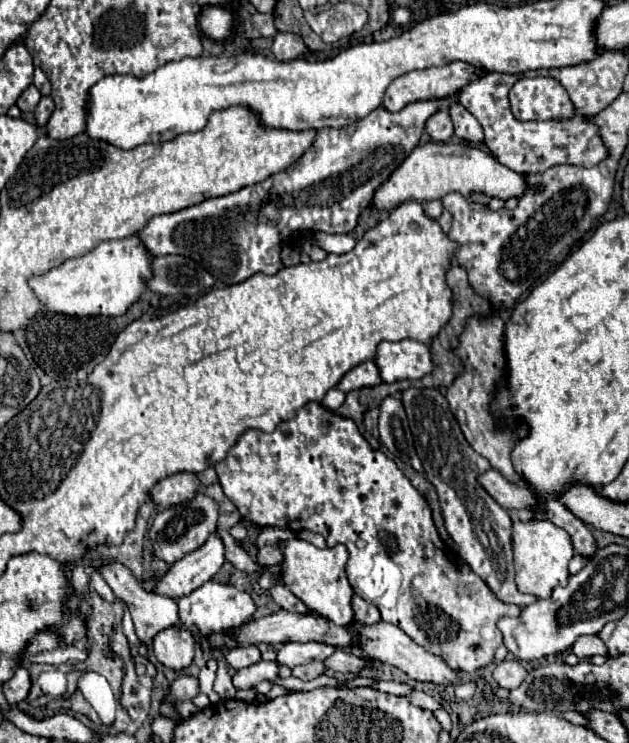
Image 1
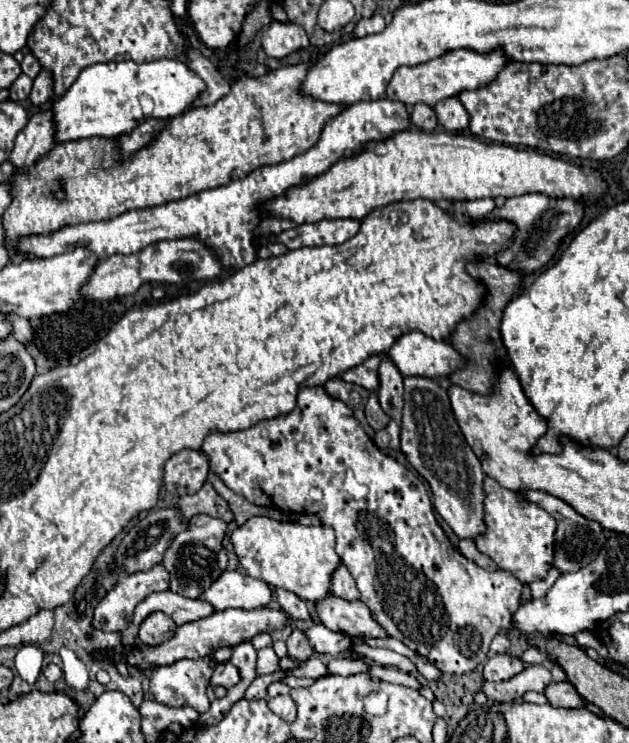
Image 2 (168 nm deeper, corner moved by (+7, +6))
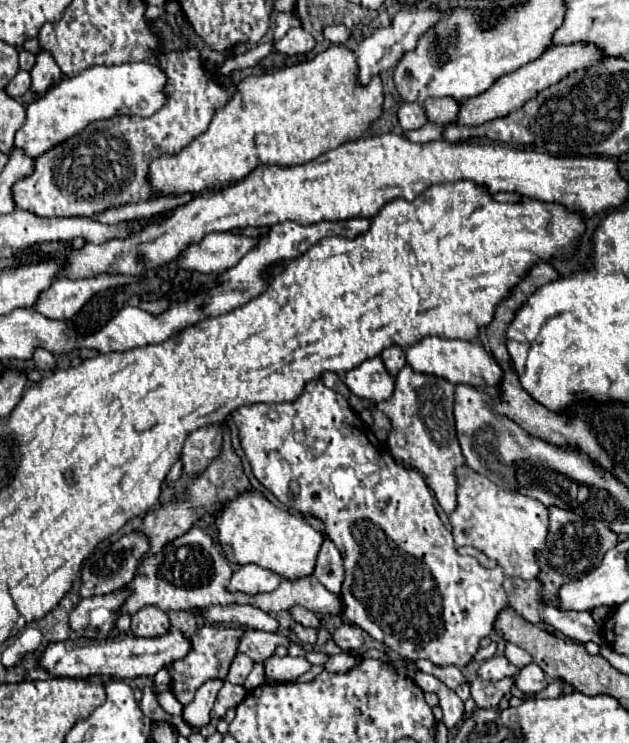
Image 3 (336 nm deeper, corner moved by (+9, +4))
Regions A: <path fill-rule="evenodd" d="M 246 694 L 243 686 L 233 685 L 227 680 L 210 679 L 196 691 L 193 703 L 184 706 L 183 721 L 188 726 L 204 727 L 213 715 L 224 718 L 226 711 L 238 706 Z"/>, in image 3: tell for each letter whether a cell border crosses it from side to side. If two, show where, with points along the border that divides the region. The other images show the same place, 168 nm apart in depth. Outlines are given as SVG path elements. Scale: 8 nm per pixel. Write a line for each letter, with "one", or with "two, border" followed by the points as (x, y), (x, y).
A: two, border (225, 680), (212, 705), (212, 715)

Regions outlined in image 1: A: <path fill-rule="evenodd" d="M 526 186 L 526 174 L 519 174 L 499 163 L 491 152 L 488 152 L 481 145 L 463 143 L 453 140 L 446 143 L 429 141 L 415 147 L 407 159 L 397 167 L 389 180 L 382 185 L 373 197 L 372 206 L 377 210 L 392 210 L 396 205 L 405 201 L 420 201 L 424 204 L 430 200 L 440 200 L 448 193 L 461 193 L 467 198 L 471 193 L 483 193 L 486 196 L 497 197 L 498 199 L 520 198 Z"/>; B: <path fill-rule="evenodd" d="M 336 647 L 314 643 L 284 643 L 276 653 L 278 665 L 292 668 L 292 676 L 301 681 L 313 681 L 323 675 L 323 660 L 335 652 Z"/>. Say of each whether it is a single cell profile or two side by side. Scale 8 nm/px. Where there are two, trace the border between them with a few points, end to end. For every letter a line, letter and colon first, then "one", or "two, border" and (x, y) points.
A: one
B: two, border (322, 662), (312, 660), (297, 664), (292, 668)

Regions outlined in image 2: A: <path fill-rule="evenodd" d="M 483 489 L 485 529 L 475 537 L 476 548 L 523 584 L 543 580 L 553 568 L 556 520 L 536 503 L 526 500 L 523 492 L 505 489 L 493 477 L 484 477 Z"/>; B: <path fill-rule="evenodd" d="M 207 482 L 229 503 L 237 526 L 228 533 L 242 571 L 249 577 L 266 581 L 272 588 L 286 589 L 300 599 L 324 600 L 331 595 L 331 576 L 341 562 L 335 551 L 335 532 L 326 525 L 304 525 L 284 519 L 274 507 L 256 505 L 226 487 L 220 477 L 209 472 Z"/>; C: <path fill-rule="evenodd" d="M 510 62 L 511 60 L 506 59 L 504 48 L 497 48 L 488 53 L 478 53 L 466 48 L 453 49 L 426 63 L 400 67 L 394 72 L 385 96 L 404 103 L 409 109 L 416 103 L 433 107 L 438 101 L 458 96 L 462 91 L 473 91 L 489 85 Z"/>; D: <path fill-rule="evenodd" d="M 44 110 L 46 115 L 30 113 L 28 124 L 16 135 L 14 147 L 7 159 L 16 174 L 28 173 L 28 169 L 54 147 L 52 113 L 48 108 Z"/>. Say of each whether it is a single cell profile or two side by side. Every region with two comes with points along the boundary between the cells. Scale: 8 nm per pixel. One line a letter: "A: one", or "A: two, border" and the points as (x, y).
A: one
B: two, border (283, 519), (265, 515), (254, 515), (237, 525)
C: one
D: one

